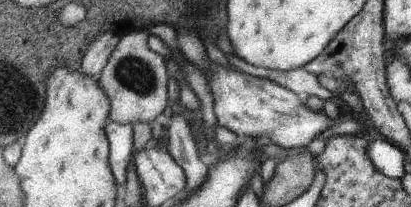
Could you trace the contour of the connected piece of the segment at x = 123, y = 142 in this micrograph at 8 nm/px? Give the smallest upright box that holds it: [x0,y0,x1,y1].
[109,121,134,185]

